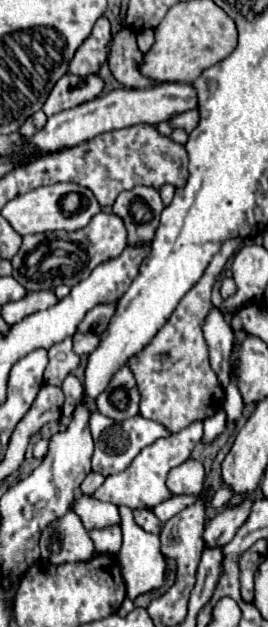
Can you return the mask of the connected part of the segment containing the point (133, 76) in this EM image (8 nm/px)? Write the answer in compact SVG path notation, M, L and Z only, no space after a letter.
M122 28L110 48L108 64L118 82L122 82L126 88L148 88L156 82L140 74L140 60L142 52L136 46L136 34L128 28Z

